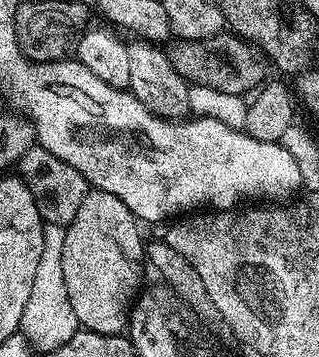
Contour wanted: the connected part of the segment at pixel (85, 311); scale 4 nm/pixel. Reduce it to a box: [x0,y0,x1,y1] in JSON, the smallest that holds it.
[60,188,144,335]

